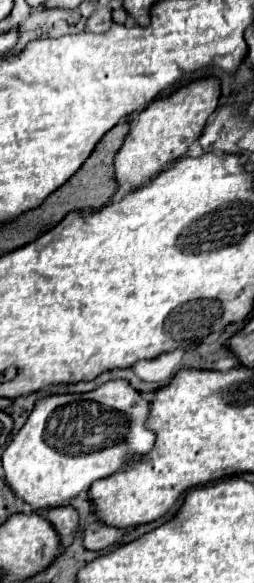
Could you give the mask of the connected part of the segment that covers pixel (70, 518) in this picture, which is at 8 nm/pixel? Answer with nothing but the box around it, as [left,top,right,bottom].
[46,506,78,550]

